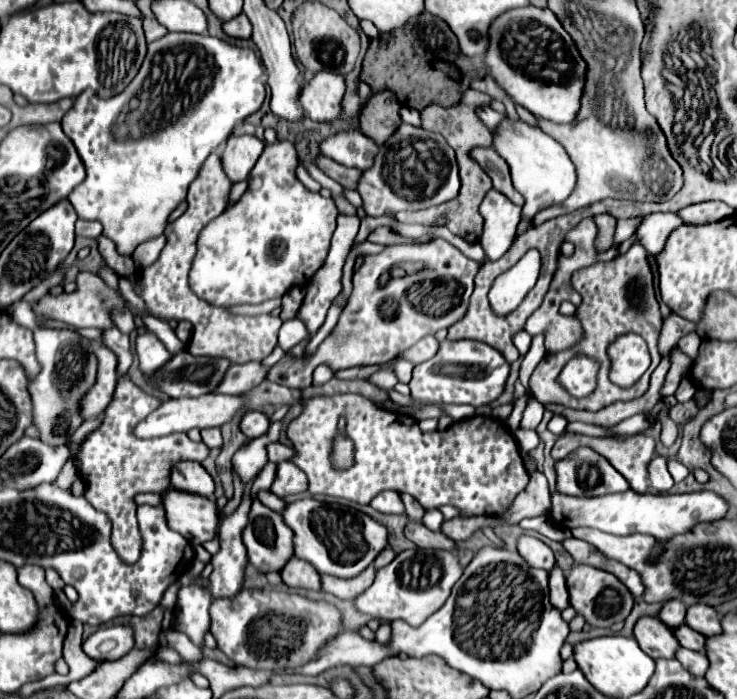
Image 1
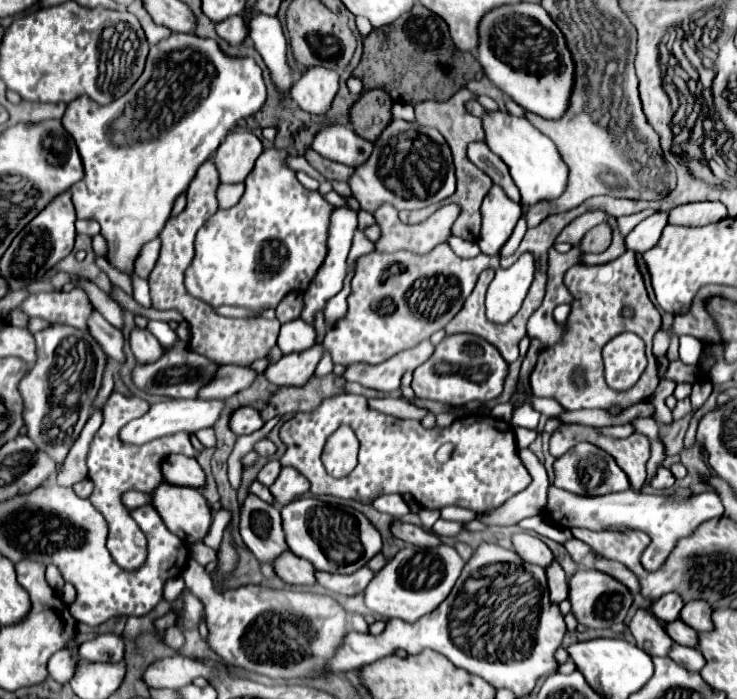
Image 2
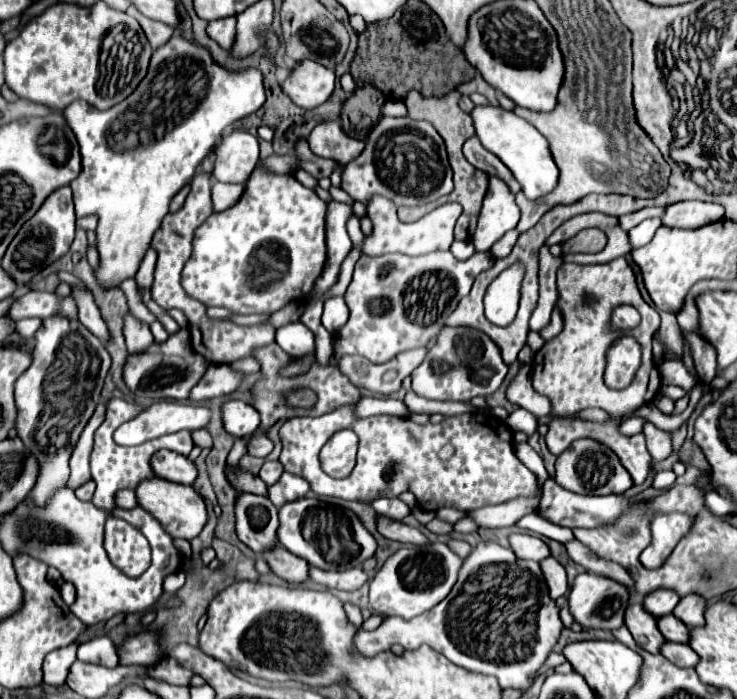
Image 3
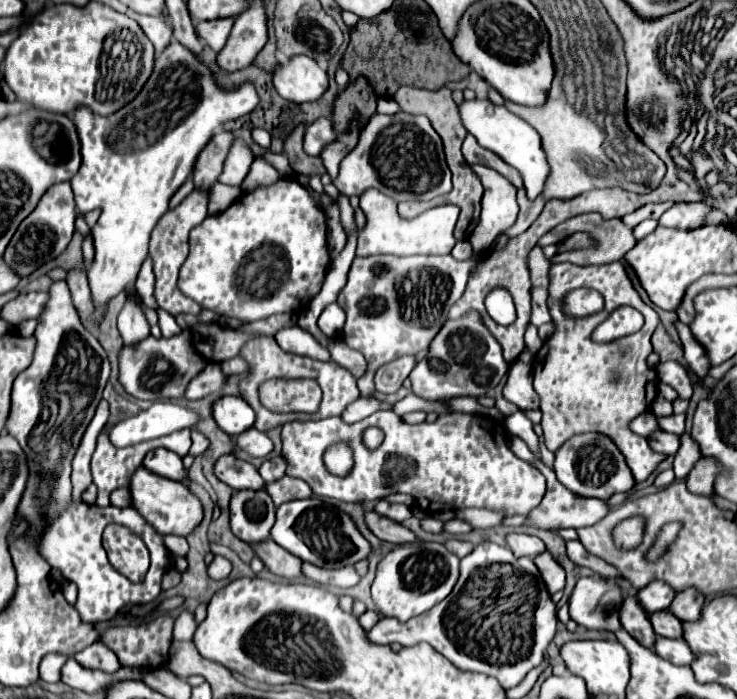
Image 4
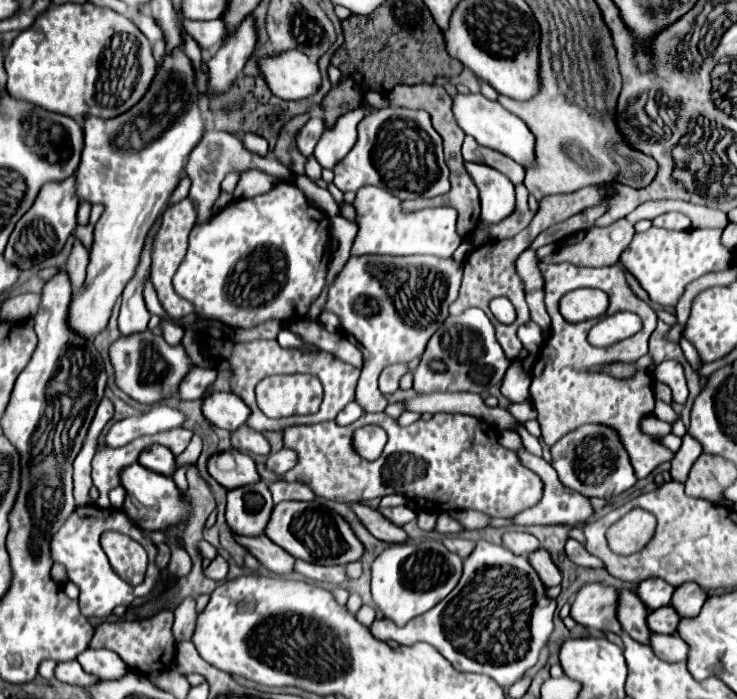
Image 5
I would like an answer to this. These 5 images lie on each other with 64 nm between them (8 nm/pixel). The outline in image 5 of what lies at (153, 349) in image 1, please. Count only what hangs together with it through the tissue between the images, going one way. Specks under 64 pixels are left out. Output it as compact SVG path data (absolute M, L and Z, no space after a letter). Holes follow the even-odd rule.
M160 220L150 230L150 236L146 240L146 248L142 252L140 266L138 266L134 278L130 280L130 284L126 284L126 290L122 292L122 308L120 308L120 316L118 316L118 328L120 328L122 336L132 336L142 330L148 330L150 312L144 306L142 282L150 274L150 246L152 246L152 236L154 236L158 224L160 224Z

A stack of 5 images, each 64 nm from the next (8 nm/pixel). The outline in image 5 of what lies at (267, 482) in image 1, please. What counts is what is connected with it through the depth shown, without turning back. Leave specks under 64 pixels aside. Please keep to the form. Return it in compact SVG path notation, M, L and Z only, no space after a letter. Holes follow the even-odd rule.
M282 448L280 452L268 456L266 468L268 468L270 472L282 476L282 474L286 474L286 472L294 466L294 462L296 462L296 454L294 454L292 450L288 450L288 448Z

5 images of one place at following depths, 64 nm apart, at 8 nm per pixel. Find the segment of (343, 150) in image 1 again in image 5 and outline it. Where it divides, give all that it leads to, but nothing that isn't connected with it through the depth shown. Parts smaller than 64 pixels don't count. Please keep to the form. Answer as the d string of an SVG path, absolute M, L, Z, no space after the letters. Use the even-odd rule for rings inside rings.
M312 116L312 118L308 120L308 124L306 124L306 126L300 130L300 134L298 134L298 150L300 150L304 156L312 156L312 152L314 152L318 140L322 138L324 130L326 130L324 120L322 120L320 116Z

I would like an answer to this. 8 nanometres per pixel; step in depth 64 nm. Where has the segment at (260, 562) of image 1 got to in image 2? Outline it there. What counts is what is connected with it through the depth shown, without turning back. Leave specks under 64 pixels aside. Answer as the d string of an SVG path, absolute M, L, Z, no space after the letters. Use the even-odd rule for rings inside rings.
M250 494L240 508L240 536L258 562L274 564L286 548L280 510Z

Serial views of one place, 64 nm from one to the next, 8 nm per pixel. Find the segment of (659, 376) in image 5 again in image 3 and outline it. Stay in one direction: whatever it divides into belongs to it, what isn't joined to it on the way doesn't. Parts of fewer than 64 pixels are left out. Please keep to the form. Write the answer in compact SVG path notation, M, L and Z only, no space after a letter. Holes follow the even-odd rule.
M664 360L658 366L662 384L674 384L684 390L692 390L692 386L698 382L696 376L682 364L682 360Z

